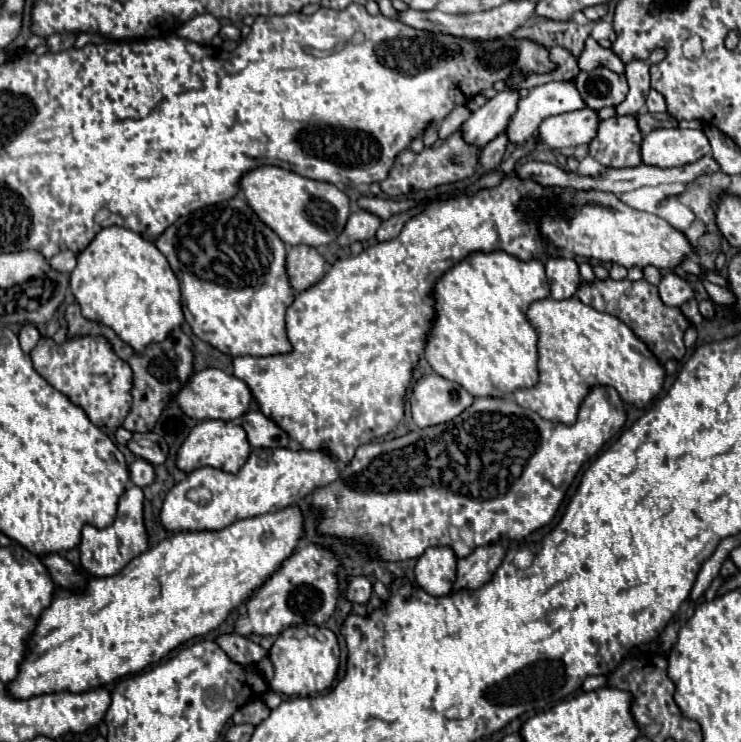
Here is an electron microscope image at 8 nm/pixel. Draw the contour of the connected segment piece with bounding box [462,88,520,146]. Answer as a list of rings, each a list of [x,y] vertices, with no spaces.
[[[508,88],[498,92],[484,106],[472,112],[470,118],[462,124],[466,142],[476,146],[486,146],[486,142],[494,140],[500,132],[504,132],[518,108],[518,100],[520,100],[518,90]]]

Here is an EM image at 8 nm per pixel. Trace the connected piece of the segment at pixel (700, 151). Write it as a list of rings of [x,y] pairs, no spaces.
[[[662,128],[646,134],[642,142],[644,164],[660,168],[692,164],[710,152],[712,148],[704,130]]]

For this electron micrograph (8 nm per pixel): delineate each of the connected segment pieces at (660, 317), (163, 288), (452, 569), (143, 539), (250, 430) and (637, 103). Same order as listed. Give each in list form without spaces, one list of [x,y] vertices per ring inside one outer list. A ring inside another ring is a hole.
[[[594,280],[594,282],[582,282],[576,290],[576,296],[596,308],[598,312],[608,312],[616,318],[620,318],[646,346],[648,350],[656,356],[656,360],[660,364],[666,364],[668,360],[682,360],[686,354],[682,336],[686,332],[686,328],[690,326],[690,322],[682,316],[680,308],[672,308],[666,306],[660,296],[658,296],[658,288],[654,284],[648,284],[646,280],[638,280],[638,282],[630,282],[630,280]]]
[[[108,226],[100,230],[96,238],[78,254],[78,264],[70,272],[70,290],[80,304],[84,318],[112,328],[118,338],[134,350],[144,350],[150,342],[160,342],[172,328],[184,322],[178,278],[170,270],[166,256],[152,242],[122,226]]]
[[[450,546],[428,548],[416,562],[416,584],[432,596],[446,596],[452,592],[456,580],[456,554]]]
[[[128,484],[124,494],[118,500],[118,512],[110,526],[96,528],[92,524],[86,524],[82,528],[82,542],[80,542],[80,558],[86,574],[90,576],[114,576],[118,574],[134,556],[142,554],[148,548],[148,532],[144,526],[144,506],[142,506],[144,494],[138,486]]]
[[[248,410],[240,426],[248,434],[248,442],[254,448],[286,448],[290,446],[290,436],[284,430],[278,430],[274,422],[270,422],[260,410]]]
[[[632,60],[625,66],[625,76],[629,86],[628,98],[616,106],[616,114],[638,114],[646,102],[650,90],[650,60]]]

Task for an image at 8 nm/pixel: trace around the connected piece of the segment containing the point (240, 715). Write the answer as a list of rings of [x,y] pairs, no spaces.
[[[254,700],[242,708],[238,708],[232,716],[232,722],[234,724],[244,724],[244,722],[250,722],[250,724],[260,724],[266,716],[270,714],[270,710],[260,702],[260,700]]]

